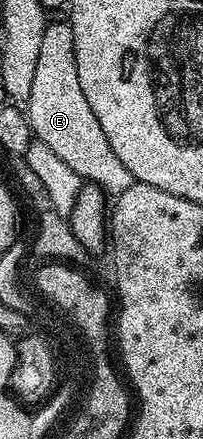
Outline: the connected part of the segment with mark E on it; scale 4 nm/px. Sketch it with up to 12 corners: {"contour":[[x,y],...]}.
{"contour":[[46,25],[25,113],[84,181],[134,182],[77,77],[73,32]]}

